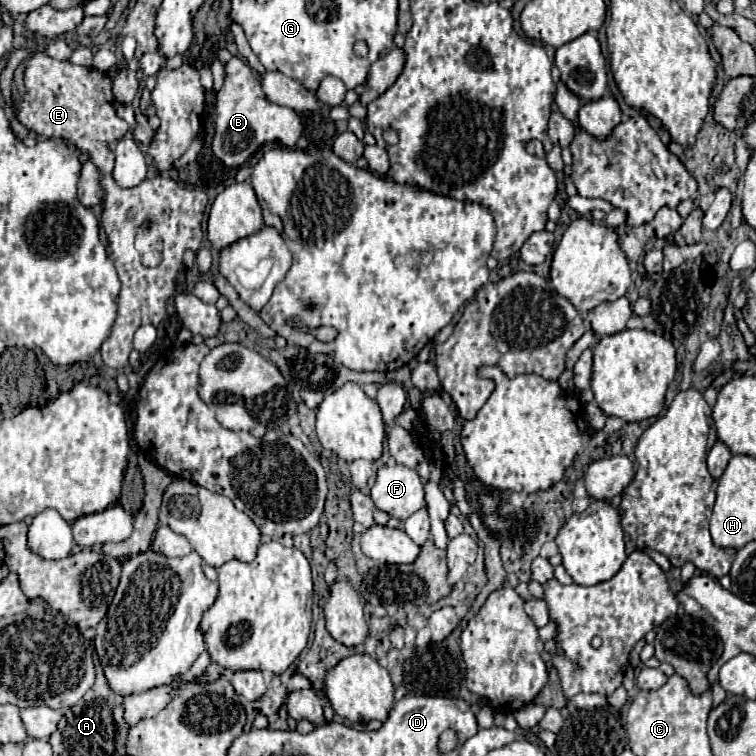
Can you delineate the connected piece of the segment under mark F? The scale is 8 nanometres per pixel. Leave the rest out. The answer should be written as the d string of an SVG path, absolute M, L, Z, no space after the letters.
M386 464L378 468L370 498L378 510L398 520L406 520L416 510L426 506L424 484L418 472L402 464Z

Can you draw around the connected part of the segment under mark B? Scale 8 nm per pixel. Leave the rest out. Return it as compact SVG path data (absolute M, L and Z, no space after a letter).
M234 56L226 64L224 84L216 94L214 108L214 138L212 152L230 168L242 166L260 146L268 142L282 142L288 148L296 146L296 140L302 134L302 122L298 114L286 106L270 104L262 92L258 74L252 72L250 64Z

